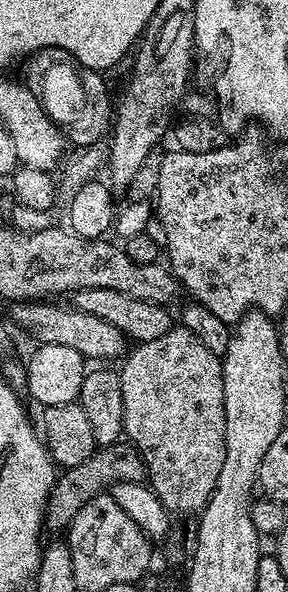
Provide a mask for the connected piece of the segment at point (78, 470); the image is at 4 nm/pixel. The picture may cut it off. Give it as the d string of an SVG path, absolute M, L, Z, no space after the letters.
M126 440L114 442L112 446L96 448L89 456L89 460L81 460L81 464L68 466L56 477L55 486L47 501L45 526L48 531L66 531L71 521L81 512L81 508L98 494L104 493L117 481L143 482L147 478L147 466L139 451Z

